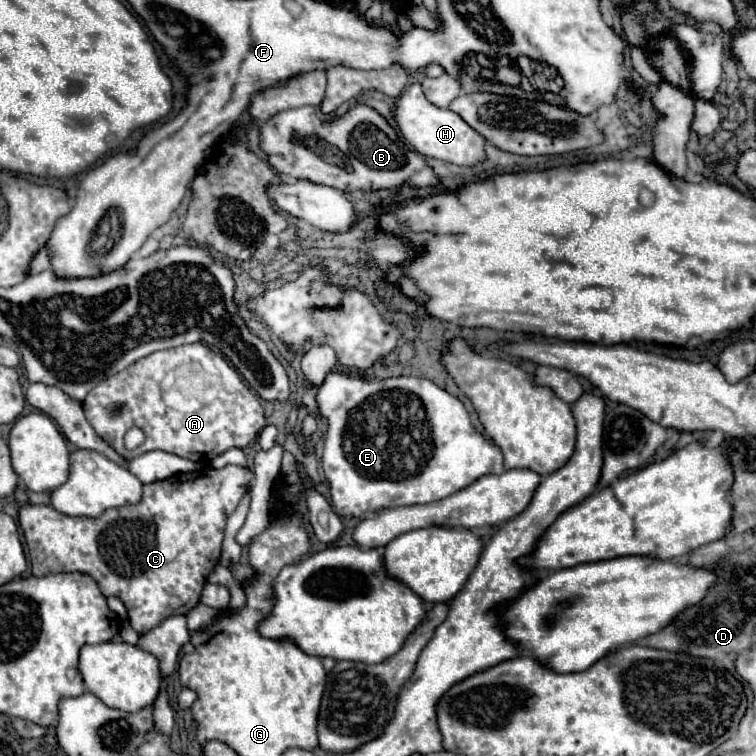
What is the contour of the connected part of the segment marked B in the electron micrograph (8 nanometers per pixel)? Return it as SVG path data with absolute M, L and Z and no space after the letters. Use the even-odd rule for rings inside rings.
M360 104L360 114L356 114L356 110L352 108L342 116L342 132L328 132L328 126L330 124L322 124L318 120L314 106L300 106L276 112L262 126L262 150L268 154L270 164L288 166L290 178L316 182L346 192L368 192L380 188L396 188L402 184L408 184L410 188L434 188L442 184L440 178L432 172L432 168L426 164L426 158L416 150L410 150L404 140L400 142L396 130L382 114L378 114L378 110Z

